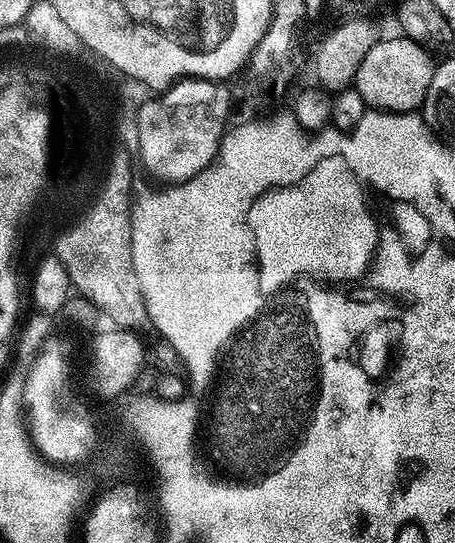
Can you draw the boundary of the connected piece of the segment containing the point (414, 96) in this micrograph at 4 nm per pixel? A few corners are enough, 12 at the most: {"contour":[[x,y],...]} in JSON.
{"contour":[[380,38],[353,91],[377,111],[422,108],[437,63],[409,38]]}

